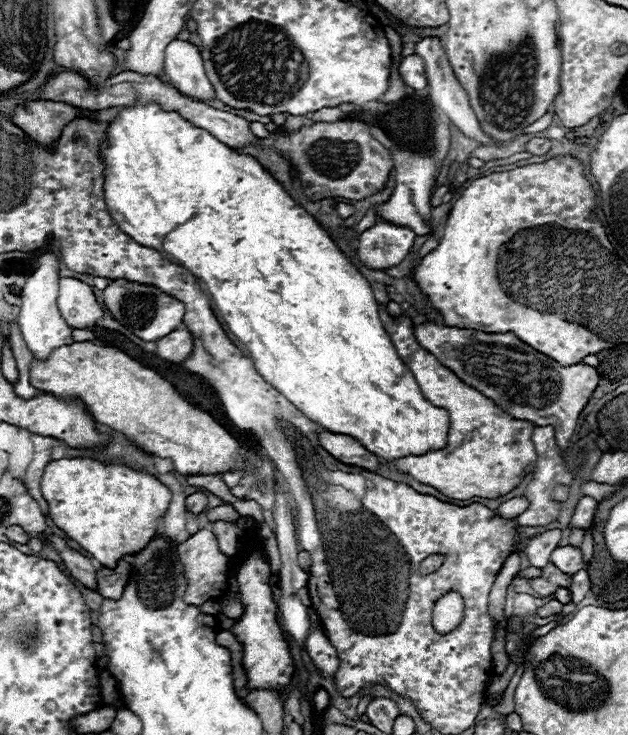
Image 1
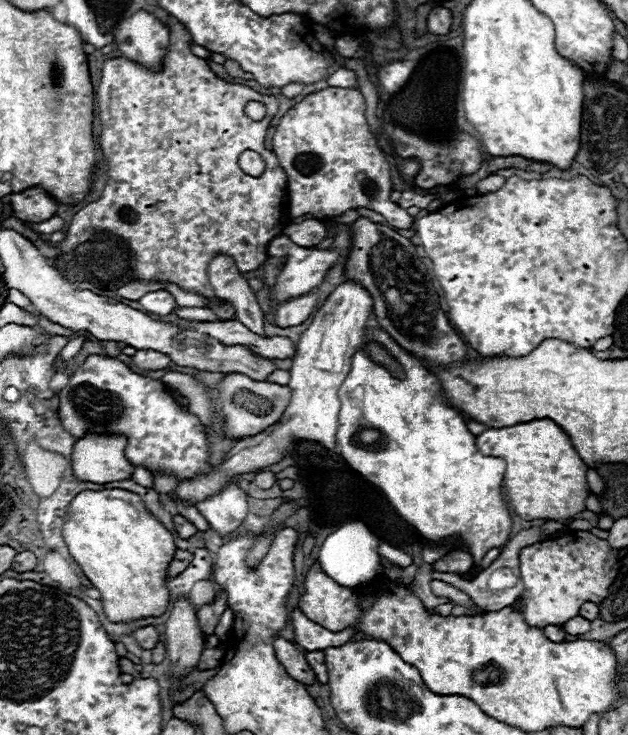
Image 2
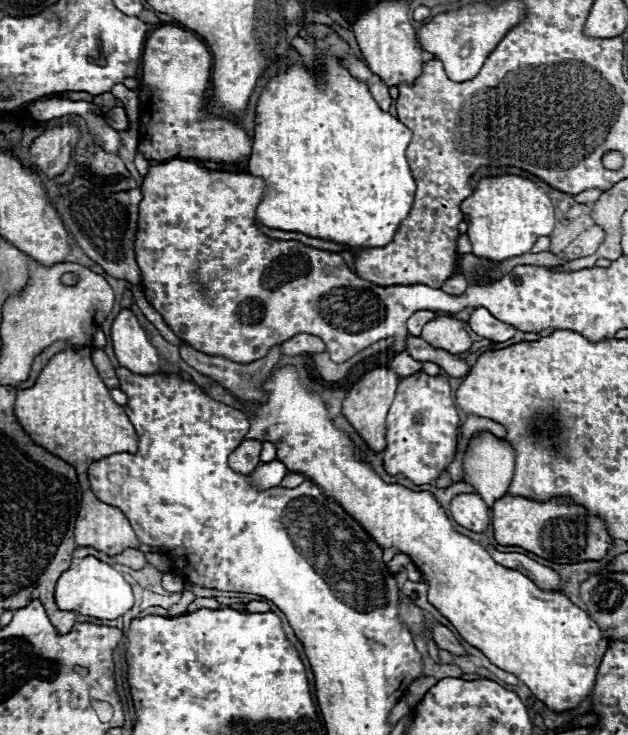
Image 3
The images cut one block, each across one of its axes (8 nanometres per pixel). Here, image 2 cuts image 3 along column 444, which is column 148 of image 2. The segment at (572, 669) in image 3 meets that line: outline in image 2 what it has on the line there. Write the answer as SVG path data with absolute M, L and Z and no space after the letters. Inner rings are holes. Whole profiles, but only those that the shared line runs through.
M126 490L80 492L64 522L64 540L94 588L100 590L104 614L110 622L132 622L162 616L170 604L166 570L174 558L174 536L150 516L140 498Z

